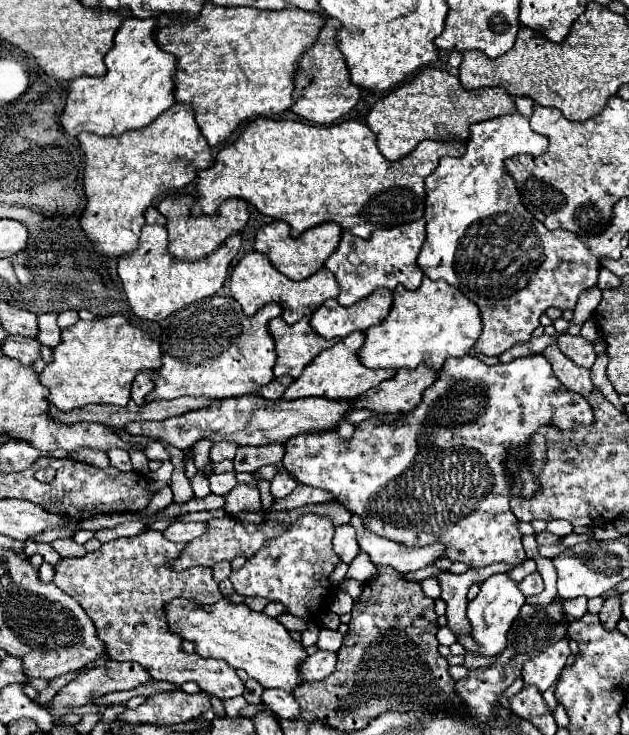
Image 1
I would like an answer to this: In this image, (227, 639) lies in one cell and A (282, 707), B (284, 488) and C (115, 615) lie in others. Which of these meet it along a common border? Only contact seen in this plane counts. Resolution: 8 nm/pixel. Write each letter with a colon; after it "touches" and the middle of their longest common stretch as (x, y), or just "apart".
A: touches (279, 688)
B: apart
C: touches (187, 598)

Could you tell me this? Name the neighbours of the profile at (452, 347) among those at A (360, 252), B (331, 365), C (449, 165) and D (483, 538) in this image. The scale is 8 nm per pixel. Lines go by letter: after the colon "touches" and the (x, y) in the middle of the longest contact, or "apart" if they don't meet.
A: touches (408, 288)
B: touches (364, 364)
C: touches (467, 298)
D: touches (451, 356)

